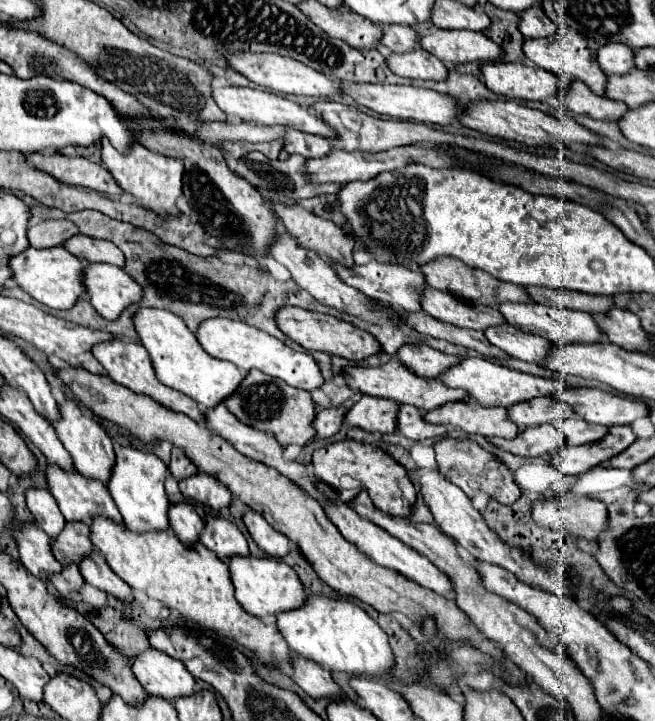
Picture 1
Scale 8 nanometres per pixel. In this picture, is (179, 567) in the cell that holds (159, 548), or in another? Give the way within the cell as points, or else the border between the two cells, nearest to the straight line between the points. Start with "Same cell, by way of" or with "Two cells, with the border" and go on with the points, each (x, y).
Same cell, by way of (170, 566)

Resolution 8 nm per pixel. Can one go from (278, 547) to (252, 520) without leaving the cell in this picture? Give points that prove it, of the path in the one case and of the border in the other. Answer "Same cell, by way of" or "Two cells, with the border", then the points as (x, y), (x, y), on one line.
Same cell, by way of (269, 530)

